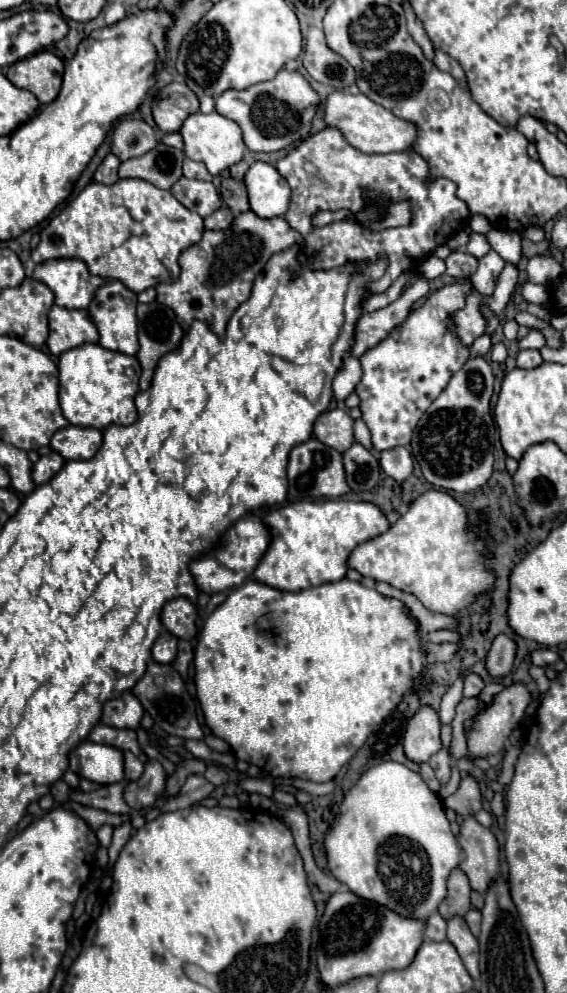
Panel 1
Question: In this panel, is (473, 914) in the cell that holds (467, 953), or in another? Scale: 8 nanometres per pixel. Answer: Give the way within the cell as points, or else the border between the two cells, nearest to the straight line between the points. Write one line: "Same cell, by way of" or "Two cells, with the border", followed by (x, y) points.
Two cells, with the border (463, 916), (463, 918), (466, 920), (466, 923), (468, 924), (468, 927), (470, 928), (470, 931), (477, 938)

